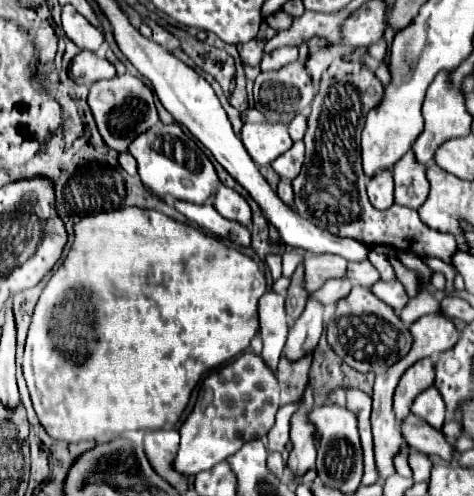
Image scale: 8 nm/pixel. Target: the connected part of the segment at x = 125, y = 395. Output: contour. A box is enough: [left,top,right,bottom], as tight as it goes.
[24,207,266,443]

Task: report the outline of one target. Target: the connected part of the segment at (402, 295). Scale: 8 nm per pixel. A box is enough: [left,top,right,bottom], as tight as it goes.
[372,279,408,313]

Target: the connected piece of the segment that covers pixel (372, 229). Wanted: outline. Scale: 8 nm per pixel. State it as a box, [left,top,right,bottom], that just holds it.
[292,65,456,265]

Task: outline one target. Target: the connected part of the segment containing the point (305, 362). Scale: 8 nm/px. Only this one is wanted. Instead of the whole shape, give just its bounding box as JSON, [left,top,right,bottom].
[278,357,312,405]

